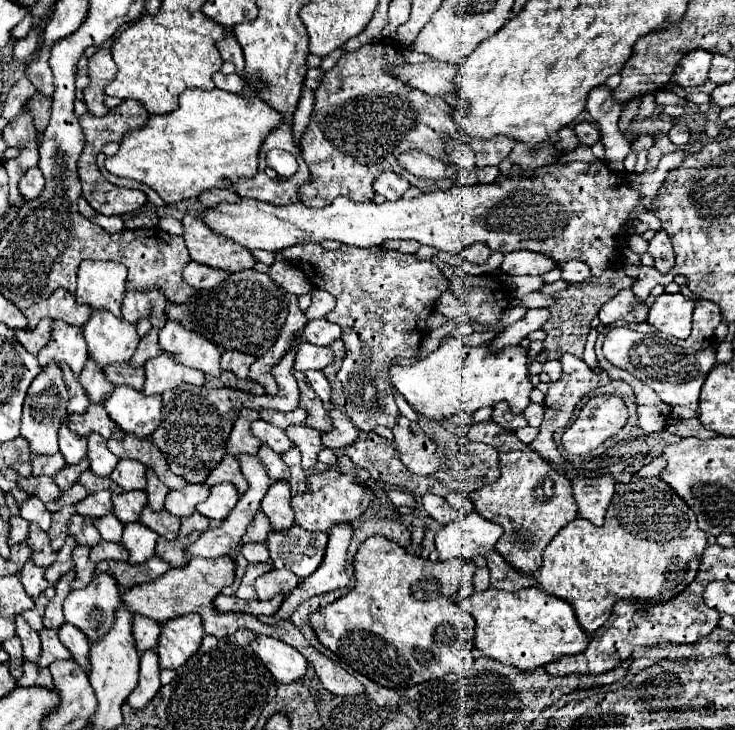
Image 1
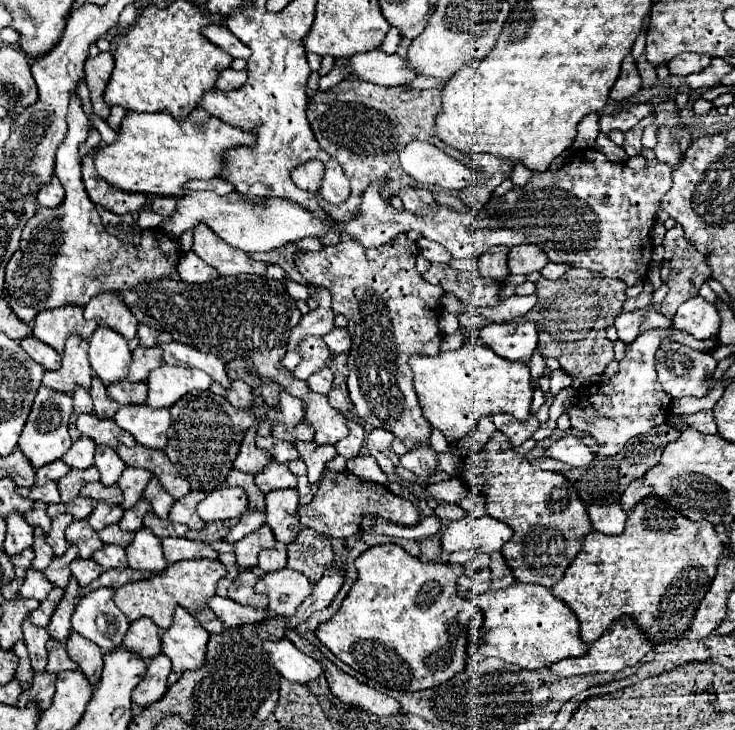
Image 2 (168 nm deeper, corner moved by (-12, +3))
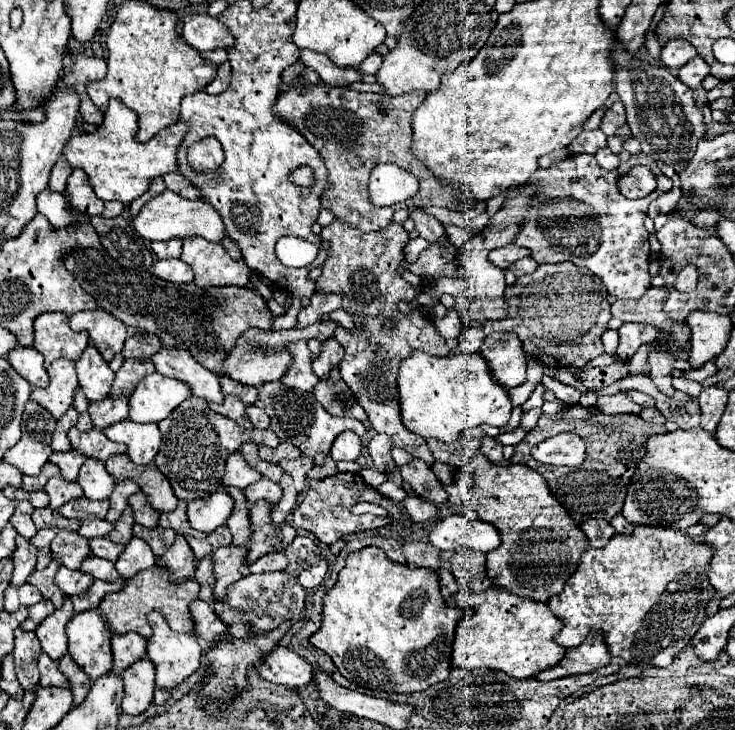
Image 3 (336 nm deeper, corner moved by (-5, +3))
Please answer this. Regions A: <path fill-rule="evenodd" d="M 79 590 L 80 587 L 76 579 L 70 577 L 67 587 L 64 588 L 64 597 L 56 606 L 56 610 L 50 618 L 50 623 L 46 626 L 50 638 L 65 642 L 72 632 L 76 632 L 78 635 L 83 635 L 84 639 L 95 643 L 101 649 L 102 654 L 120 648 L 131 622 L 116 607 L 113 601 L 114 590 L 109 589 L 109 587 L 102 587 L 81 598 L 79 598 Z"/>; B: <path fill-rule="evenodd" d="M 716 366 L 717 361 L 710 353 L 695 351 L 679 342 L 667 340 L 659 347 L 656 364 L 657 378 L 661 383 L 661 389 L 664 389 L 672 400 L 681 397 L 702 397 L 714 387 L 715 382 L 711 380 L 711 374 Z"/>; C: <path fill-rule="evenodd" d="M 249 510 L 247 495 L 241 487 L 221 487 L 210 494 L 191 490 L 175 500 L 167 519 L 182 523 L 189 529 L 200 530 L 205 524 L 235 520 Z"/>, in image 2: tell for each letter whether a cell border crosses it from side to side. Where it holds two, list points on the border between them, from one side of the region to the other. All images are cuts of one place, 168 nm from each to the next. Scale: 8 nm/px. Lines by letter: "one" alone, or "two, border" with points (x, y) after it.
A: two, border (79, 598), (70, 618), (70, 628), (73, 631)
B: one
C: two, border (207, 494), (196, 506), (197, 515), (205, 523)

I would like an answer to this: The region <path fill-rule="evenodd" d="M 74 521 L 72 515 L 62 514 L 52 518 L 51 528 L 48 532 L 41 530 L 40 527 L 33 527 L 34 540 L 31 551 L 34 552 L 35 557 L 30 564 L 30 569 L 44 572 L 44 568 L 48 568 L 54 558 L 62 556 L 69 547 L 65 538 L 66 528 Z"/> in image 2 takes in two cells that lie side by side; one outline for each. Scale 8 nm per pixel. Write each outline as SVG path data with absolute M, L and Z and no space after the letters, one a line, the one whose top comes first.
M62 514L52 518L51 528L50 531L45 532L45 539L46 543L52 547L55 558L61 557L68 549L69 543L66 541L65 531L74 521L70 514Z
M40 527L33 528L34 540L31 551L34 552L35 557L30 564L30 569L44 572L44 568L48 568L48 565L54 560L55 555L52 547L46 543L45 531L41 530Z

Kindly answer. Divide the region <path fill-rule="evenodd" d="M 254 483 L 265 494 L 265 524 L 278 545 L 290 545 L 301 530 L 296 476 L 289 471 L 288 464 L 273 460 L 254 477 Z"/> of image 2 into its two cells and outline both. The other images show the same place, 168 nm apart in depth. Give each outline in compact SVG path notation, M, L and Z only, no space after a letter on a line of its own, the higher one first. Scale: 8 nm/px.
M273 460L259 475L254 477L254 483L259 491L265 494L279 489L294 489L297 486L297 479L289 471L288 464Z
M296 488L265 493L265 524L283 547L293 543L301 530L298 499Z

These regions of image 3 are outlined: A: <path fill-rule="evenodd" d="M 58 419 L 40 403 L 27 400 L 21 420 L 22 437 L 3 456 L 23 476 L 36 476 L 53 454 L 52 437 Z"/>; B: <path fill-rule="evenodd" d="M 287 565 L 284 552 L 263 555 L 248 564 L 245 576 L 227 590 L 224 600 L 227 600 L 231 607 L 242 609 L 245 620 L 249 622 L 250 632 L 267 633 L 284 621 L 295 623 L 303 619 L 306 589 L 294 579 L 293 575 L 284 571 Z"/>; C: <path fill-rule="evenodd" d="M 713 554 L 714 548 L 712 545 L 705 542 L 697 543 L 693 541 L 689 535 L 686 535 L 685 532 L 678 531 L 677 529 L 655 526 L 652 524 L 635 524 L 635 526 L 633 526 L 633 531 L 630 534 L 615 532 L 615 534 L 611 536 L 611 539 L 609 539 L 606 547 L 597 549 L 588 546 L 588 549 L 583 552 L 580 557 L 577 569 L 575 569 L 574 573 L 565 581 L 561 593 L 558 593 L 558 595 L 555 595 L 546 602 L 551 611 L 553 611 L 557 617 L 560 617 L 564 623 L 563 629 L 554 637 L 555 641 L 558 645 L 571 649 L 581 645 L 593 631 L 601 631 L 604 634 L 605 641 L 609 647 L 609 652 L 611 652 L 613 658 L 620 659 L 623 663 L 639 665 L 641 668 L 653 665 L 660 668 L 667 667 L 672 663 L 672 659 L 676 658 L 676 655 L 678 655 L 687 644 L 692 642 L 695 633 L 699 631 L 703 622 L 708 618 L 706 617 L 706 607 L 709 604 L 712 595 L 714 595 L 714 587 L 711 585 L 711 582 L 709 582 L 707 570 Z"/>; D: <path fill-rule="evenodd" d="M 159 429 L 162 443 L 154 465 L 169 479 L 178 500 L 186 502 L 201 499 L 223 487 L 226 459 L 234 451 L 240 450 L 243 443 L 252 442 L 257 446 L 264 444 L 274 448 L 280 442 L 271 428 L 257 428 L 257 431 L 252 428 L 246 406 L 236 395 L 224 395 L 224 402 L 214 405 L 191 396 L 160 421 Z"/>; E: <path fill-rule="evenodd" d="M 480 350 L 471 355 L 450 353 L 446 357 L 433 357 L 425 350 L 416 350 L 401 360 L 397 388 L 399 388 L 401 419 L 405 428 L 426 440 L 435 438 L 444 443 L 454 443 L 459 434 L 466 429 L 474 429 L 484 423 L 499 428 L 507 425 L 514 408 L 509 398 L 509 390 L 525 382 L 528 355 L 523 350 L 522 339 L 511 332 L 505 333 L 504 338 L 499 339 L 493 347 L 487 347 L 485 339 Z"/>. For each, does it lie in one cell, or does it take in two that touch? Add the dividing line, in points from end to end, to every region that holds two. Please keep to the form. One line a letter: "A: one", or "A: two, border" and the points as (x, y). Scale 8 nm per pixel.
A: one
B: two, border (283, 570), (265, 572), (247, 573)
C: one
D: two, border (211, 405), (209, 407), (211, 409), (228, 416), (245, 428), (251, 428)
E: two, border (480, 352), (488, 362), (488, 366), (493, 371), (492, 374), (495, 379), (508, 390)

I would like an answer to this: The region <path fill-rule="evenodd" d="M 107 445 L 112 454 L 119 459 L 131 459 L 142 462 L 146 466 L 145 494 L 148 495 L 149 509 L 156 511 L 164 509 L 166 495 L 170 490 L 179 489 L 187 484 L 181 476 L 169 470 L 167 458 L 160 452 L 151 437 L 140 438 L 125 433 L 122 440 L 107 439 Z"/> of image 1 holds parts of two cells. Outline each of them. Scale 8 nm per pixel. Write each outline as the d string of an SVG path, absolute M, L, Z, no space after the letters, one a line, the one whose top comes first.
M125 433L122 440L107 439L107 445L112 454L119 459L125 458L142 462L147 469L153 470L157 478L170 490L179 489L187 484L187 481L181 476L173 474L172 470L169 470L167 458L160 452L151 437L140 438L131 433Z
M146 469L146 481L145 494L148 495L149 509L156 511L164 509L166 495L170 493L170 489L157 478L156 473L153 473L151 469Z

